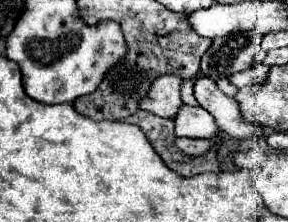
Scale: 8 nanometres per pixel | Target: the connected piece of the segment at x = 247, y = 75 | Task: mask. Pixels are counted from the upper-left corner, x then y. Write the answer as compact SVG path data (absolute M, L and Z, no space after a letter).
M253 63L249 69L231 75L229 81L231 81L235 87L239 87L239 89L241 89L241 87L247 87L247 85L261 85L261 83L267 79L269 69L271 69L271 67L265 65L265 63Z

